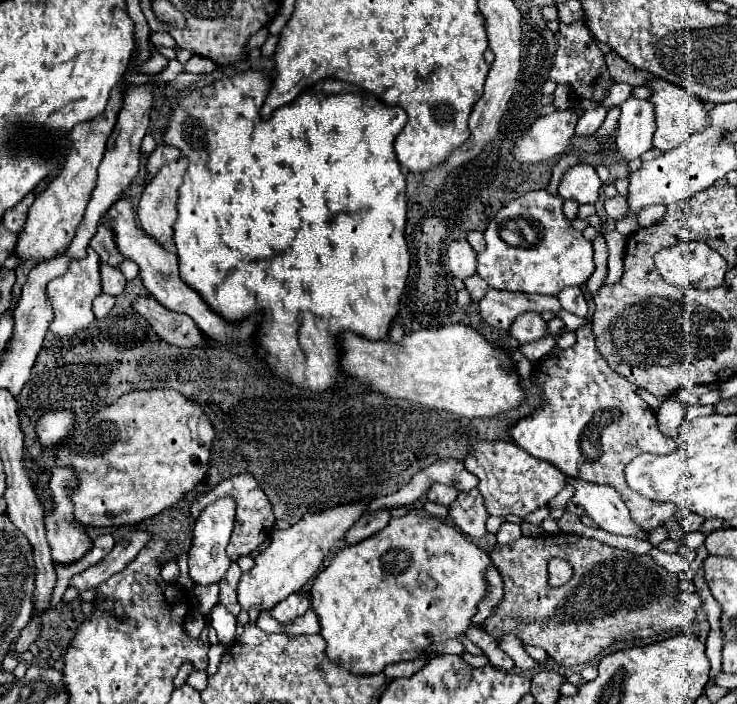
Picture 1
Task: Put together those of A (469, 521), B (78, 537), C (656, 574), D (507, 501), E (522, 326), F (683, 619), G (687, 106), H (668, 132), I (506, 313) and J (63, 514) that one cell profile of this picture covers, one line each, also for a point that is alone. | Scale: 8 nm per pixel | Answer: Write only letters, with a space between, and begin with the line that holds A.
A
B J
C F
D
E
G H
I

